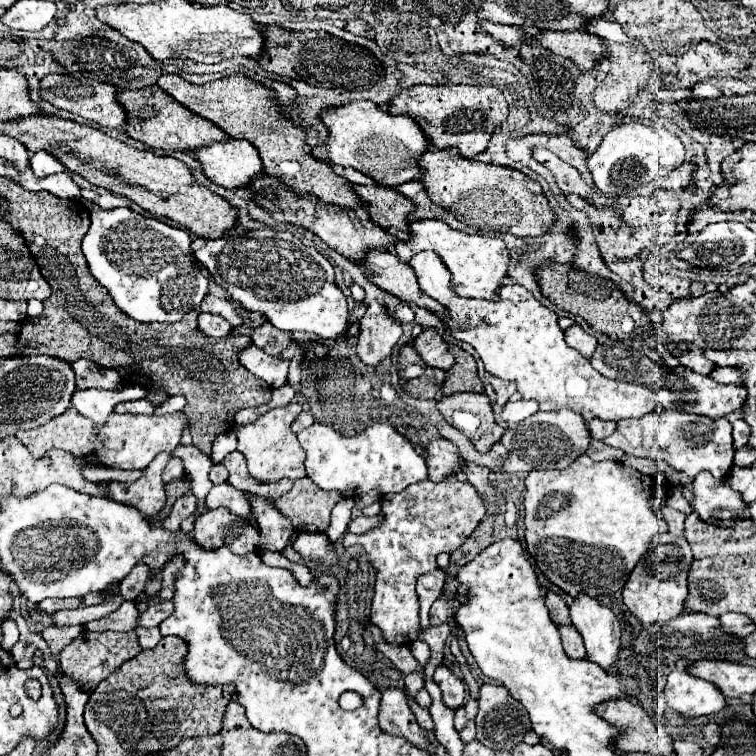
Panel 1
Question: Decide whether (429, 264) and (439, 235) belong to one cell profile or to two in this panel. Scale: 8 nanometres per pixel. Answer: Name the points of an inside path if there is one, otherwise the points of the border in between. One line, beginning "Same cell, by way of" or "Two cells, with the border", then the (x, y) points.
Two cells, with the border (410, 264), (411, 260), (421, 252), (435, 252), (451, 273), (451, 286), (459, 296), (465, 298), (496, 299), (496, 291), (507, 281)

